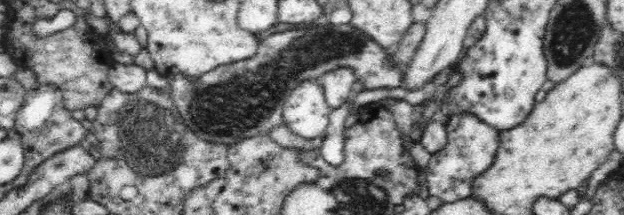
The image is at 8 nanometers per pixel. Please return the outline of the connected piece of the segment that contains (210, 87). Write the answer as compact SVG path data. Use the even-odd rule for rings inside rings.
M351 25L319 26L311 28L301 36L297 42L297 30L291 32L271 33L265 40L260 38L257 54L251 60L245 62L235 62L229 66L221 65L196 81L189 81L185 75L175 75L171 80L170 97L174 105L183 117L183 122L188 128L203 141L227 146L241 142L245 138L253 138L267 134L276 126L281 126L283 122L283 106L286 96L300 83L307 80L315 80L326 72L338 69L339 67L351 67L355 73L356 80L363 84L363 88L356 93L353 92L351 98L365 90L373 88L397 88L403 82L403 72L401 68L395 68L387 60L387 52L383 50L379 43L373 39L366 38L365 34L360 34L358 30L351 28ZM273 36L281 36L283 42L279 46L273 46Z

